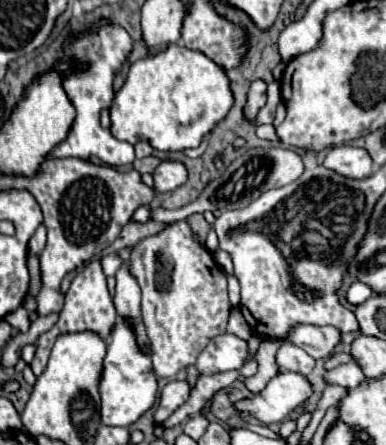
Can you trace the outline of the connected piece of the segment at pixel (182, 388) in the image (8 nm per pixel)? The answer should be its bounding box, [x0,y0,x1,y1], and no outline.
[153,380,190,425]

